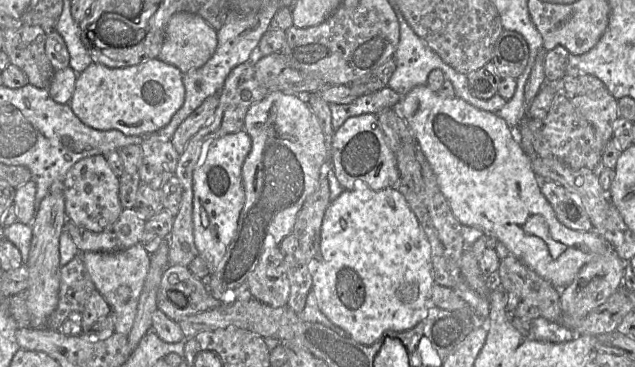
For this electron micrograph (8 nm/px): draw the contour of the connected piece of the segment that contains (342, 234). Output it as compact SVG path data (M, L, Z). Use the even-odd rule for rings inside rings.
M357 181L353 190L344 190L336 200L330 203L325 212L321 227L320 252L321 261L312 274L312 292L315 295L317 304L327 318L360 344L370 346L384 337L386 333L399 333L413 328L427 316L428 309L435 306L430 300L431 288L435 283L432 276L431 246L417 217L398 189L389 187L384 190L374 191L364 182Z

